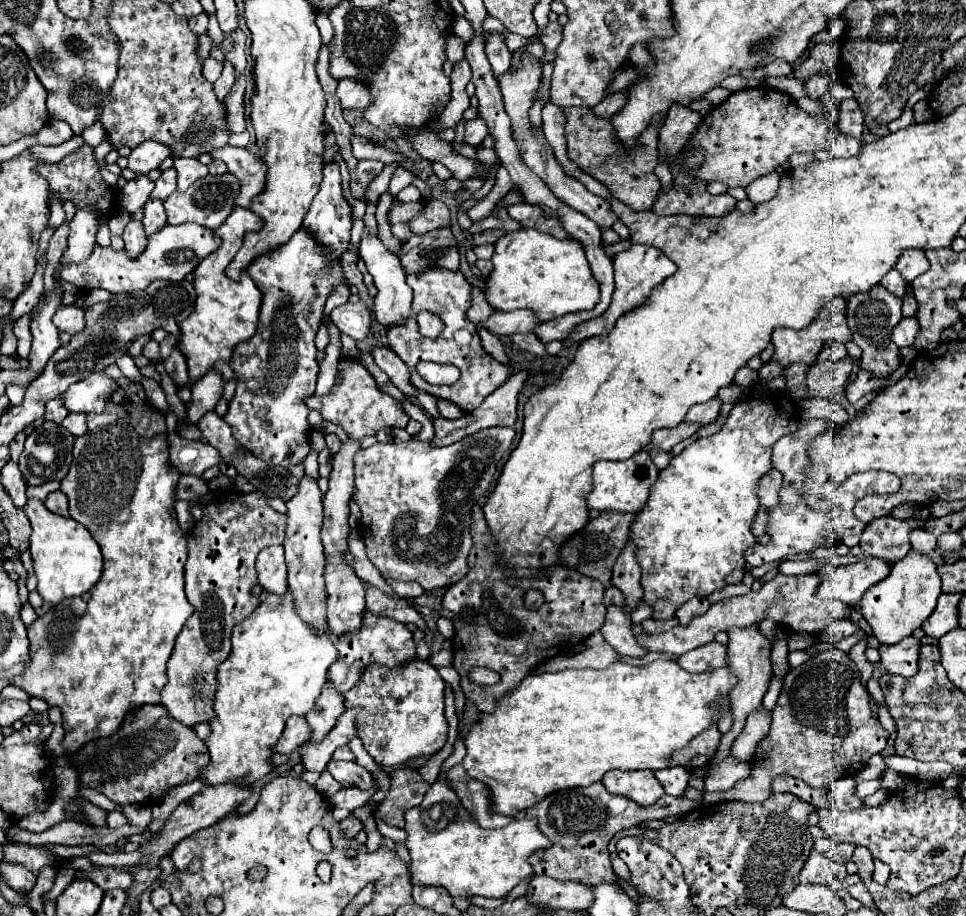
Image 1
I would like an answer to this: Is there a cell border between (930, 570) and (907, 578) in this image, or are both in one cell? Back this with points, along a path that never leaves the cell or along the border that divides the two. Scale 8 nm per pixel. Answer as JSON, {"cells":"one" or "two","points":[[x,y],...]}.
{"cells":"one","points":[[919,570]]}

